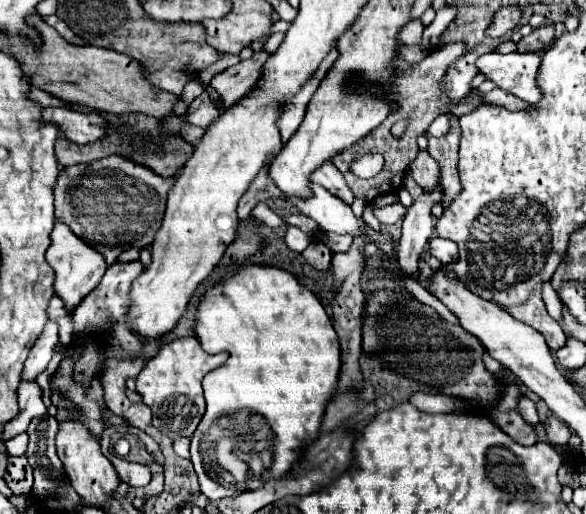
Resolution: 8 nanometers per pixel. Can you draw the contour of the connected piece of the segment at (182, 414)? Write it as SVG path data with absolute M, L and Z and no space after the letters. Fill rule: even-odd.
M194 336L176 338L160 348L160 352L146 362L142 372L136 378L136 392L142 396L142 402L152 410L152 424L172 440L182 436L192 436L200 418L204 416L206 402L202 396L202 378L210 370L222 366L228 360L228 352L208 354L202 350L200 340Z

